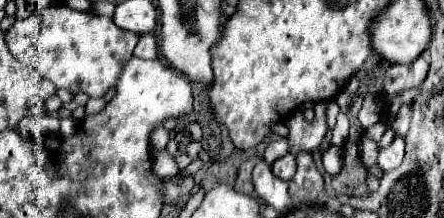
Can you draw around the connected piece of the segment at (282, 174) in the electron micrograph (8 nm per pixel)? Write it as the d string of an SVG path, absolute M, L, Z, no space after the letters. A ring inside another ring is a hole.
M287 153L273 163L273 175L283 179L283 181L291 181L291 177L295 175L295 167L297 167L295 165L295 155Z

